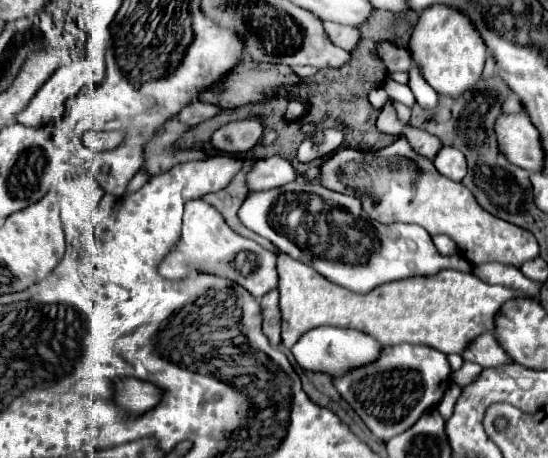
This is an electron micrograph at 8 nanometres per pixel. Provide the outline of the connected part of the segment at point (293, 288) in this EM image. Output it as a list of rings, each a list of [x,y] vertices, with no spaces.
[[[278,255],[278,275],[280,275],[280,311],[282,311],[282,345],[290,349],[306,331],[320,325],[350,327],[356,331],[366,331],[382,345],[396,343],[418,343],[436,347],[442,353],[458,353],[482,333],[494,329],[494,317],[500,307],[512,299],[530,299],[522,291],[514,291],[502,285],[490,285],[478,279],[474,273],[464,271],[440,271],[434,277],[412,277],[402,281],[392,281],[372,289],[366,295],[354,293],[340,287],[310,265],[300,263],[288,255]]]

